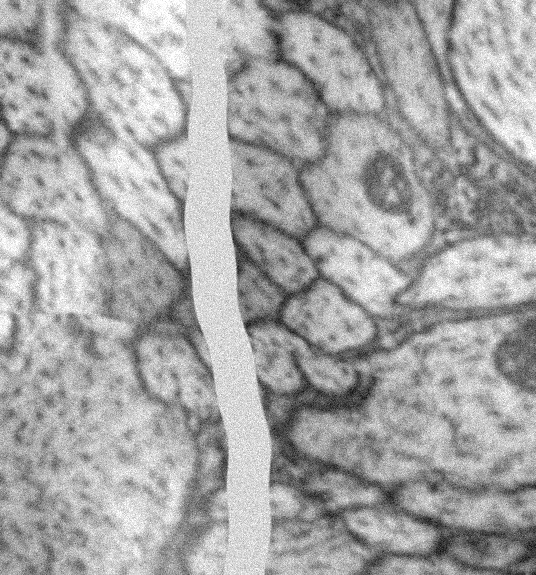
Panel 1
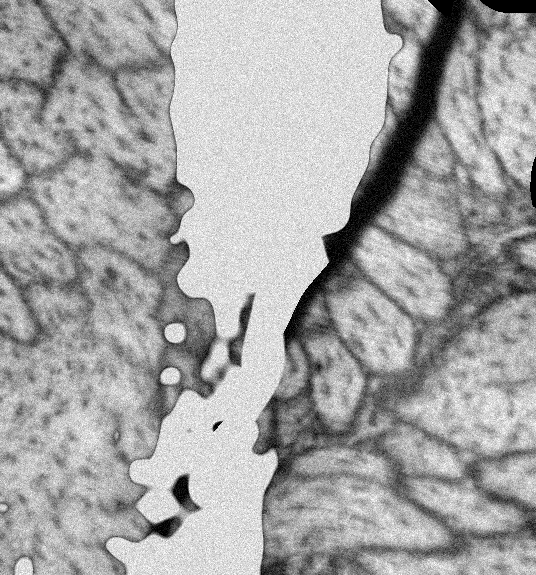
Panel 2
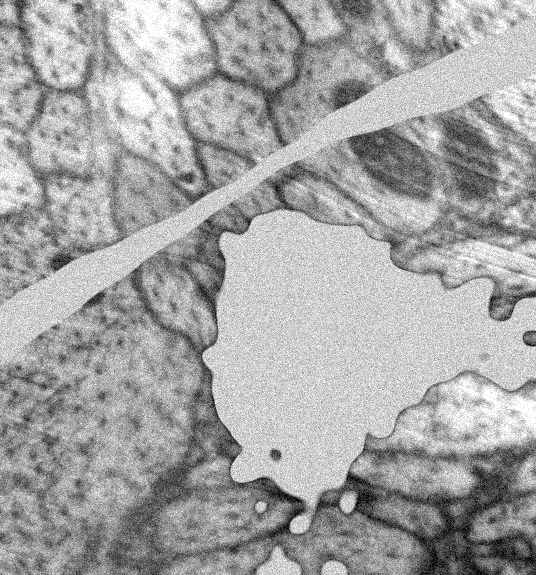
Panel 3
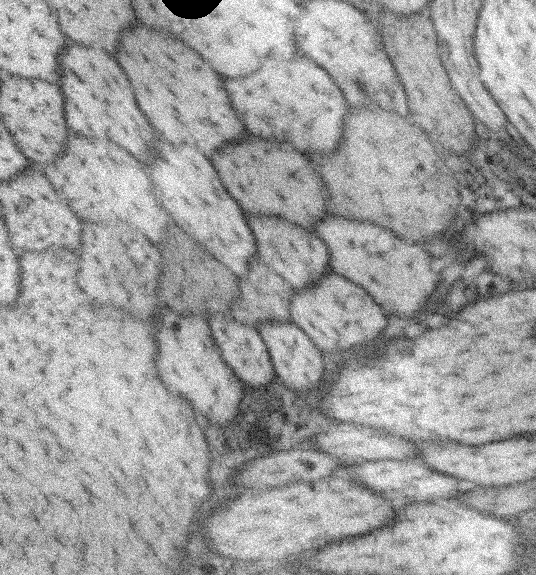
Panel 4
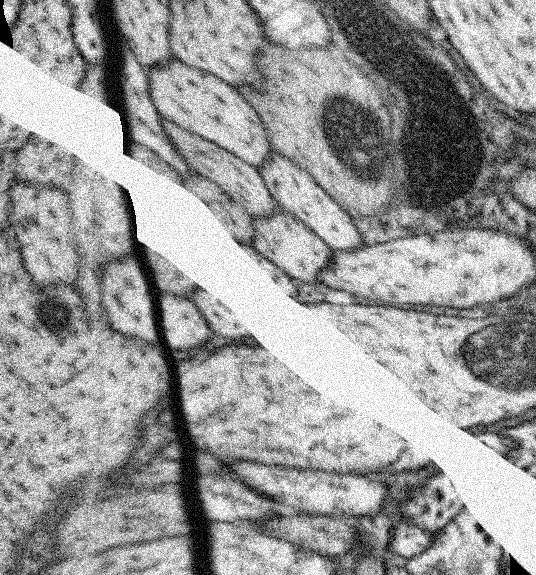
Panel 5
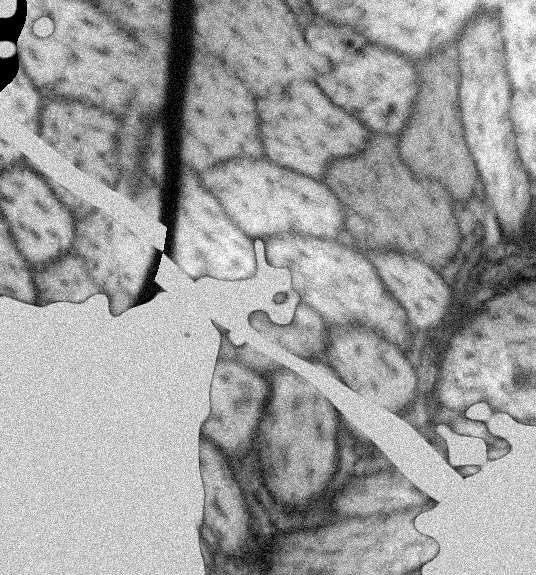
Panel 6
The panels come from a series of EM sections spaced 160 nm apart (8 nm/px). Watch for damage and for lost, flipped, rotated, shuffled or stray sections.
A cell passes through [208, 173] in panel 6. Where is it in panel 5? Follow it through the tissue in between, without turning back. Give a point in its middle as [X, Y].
[205, 105]

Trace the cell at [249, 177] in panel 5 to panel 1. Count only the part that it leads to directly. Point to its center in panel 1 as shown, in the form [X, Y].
[279, 255]

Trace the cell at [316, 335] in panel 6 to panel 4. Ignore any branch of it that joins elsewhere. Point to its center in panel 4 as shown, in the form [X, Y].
[266, 297]

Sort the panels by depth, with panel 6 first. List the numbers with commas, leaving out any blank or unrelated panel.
6, 2, 4, 1, 3, 5

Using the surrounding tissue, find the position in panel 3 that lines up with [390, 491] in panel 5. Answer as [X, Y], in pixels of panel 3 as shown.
[438, 472]

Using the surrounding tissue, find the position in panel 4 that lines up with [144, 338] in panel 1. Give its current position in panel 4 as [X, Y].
[149, 293]

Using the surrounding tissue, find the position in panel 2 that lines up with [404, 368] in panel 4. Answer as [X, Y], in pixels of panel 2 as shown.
[424, 360]

